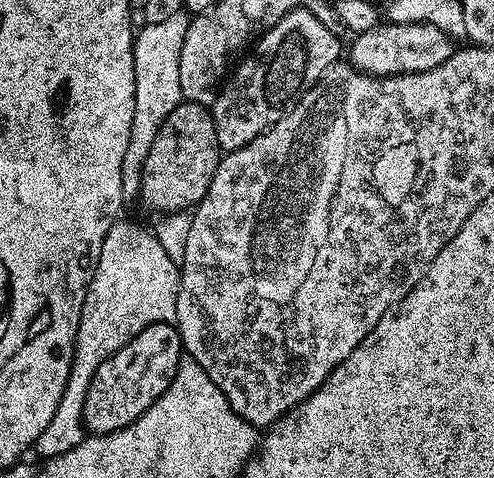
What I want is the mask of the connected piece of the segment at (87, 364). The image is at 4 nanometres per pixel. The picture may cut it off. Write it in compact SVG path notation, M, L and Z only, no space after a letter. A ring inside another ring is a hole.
M126 219L115 221L113 227L109 227L107 246L99 264L105 267L105 273L107 269L107 285L99 289L99 285L93 283L85 295L77 327L75 354L69 367L65 391L61 394L61 403L57 403L53 419L49 419L45 431L37 435L33 446L34 452L39 452L43 459L65 455L65 451L73 451L73 447L83 441L85 397L89 395L89 383L93 383L95 367L109 359L109 355L121 351L121 347L141 335L145 327L174 322L177 315L181 269L176 261L169 259L150 228L142 229Z

